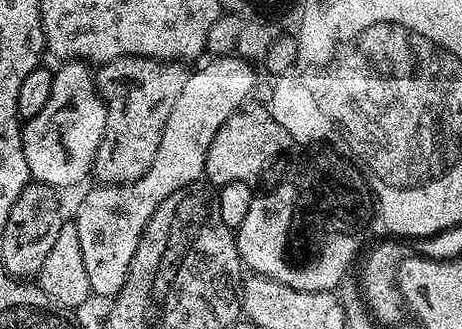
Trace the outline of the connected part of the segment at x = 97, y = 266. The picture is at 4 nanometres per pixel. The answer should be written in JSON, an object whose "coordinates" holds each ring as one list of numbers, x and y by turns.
{"coordinates":[[176,102,169,113,169,121,165,121,165,133,161,133,161,145,157,145,157,157,153,157,149,173,132,183,95,185,92,191,84,193,73,222,77,241,81,241,81,258,85,261,92,296,114,297,118,294,129,277,133,253,137,253,143,230,149,225,157,205,161,205,169,193,177,193,177,189,204,178,209,145,213,145,217,129,235,113,231,107,191,107]]}

